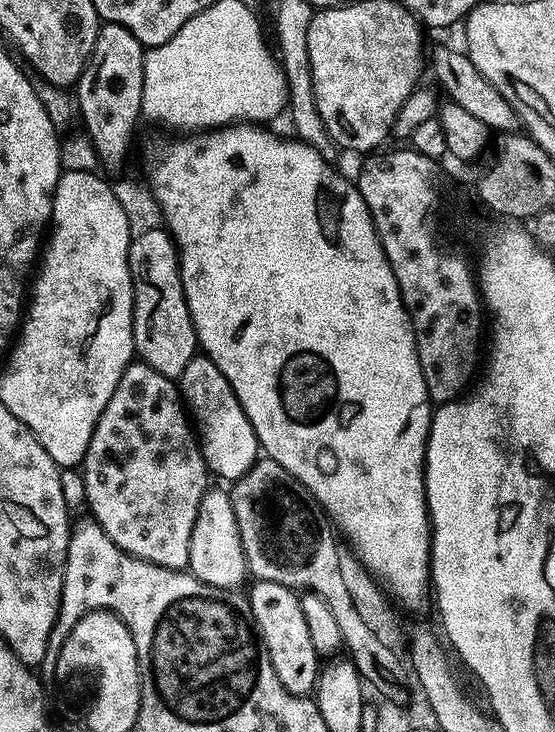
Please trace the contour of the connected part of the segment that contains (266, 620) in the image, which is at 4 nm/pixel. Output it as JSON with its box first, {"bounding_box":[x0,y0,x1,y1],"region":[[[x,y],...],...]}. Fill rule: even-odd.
{"bounding_box":[246,580,322,697],"region":[[[256,580],[253,585],[246,595],[256,619],[258,635],[268,647],[274,674],[278,674],[278,682],[282,682],[290,694],[307,697],[317,687],[322,658],[314,650],[314,642],[310,642],[310,629],[302,614],[300,596],[293,589],[278,586],[278,582]]]}

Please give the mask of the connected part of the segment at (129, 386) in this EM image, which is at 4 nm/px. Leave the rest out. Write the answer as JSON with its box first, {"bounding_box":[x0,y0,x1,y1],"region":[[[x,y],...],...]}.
{"bounding_box":[82,362,210,568],"region":[[[143,362],[128,365],[122,382],[96,423],[84,455],[82,475],[86,486],[84,499],[87,511],[92,511],[89,512],[91,519],[100,523],[105,534],[123,552],[162,568],[188,568],[190,540],[200,503],[210,487],[210,473],[179,387],[169,377],[158,374],[158,370]]]}

